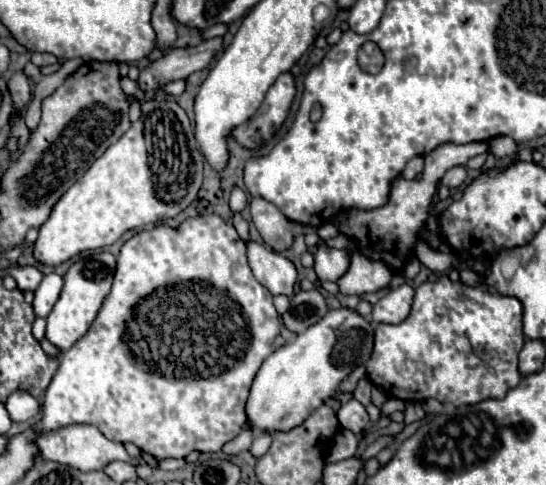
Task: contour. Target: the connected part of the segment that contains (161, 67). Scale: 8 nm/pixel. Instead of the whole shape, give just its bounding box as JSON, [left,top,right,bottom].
[137,36,223,88]

